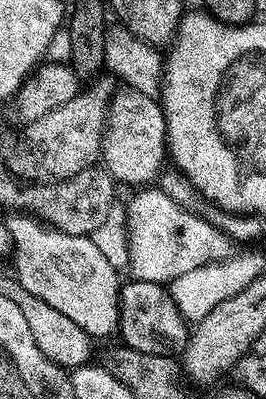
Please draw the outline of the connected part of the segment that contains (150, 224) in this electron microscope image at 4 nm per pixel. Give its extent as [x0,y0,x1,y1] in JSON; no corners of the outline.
[127,186,234,285]

